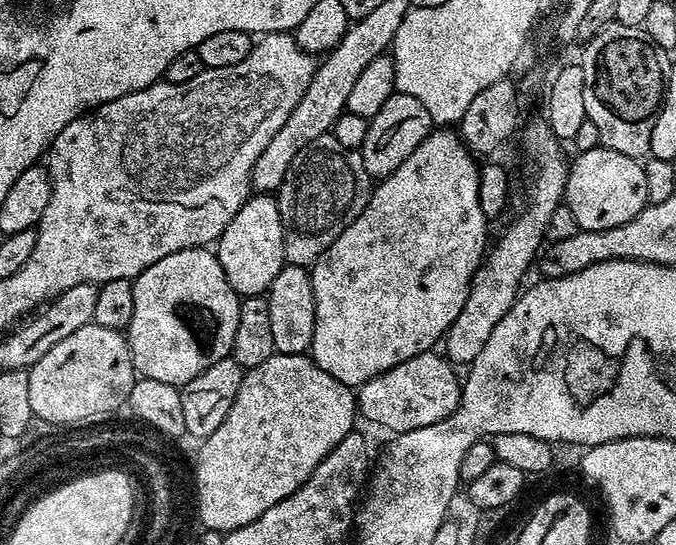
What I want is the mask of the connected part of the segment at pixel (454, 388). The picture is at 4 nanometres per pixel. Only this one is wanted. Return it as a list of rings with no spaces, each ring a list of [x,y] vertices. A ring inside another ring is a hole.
[[[436,350],[406,358],[406,362],[398,362],[394,370],[386,370],[378,374],[378,378],[370,378],[370,382],[360,385],[355,393],[359,415],[385,428],[389,434],[418,430],[419,427],[438,423],[454,415],[460,404],[462,380],[459,375],[456,377],[455,371],[457,369],[452,361]]]

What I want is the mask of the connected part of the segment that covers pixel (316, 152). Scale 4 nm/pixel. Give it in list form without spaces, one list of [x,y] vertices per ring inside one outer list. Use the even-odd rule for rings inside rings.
[[[332,135],[314,138],[298,154],[294,154],[294,162],[290,162],[290,170],[286,170],[286,178],[282,178],[280,191],[275,193],[276,205],[282,218],[284,231],[284,263],[296,264],[299,268],[308,268],[332,245],[334,238],[362,214],[366,202],[372,197],[373,177],[366,174],[362,166],[359,151],[354,148],[343,148],[338,138]]]

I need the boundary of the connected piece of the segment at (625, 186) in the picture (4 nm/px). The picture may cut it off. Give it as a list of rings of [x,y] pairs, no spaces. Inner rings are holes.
[[[603,146],[581,152],[575,158],[568,170],[563,203],[574,213],[581,232],[614,230],[614,226],[630,222],[648,207],[646,174],[640,160]]]

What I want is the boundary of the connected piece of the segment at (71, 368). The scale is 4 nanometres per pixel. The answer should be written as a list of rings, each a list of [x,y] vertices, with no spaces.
[[[94,323],[74,330],[58,346],[50,346],[27,373],[32,415],[48,424],[76,424],[91,416],[104,416],[127,401],[138,379],[125,333],[106,330],[106,326]]]

